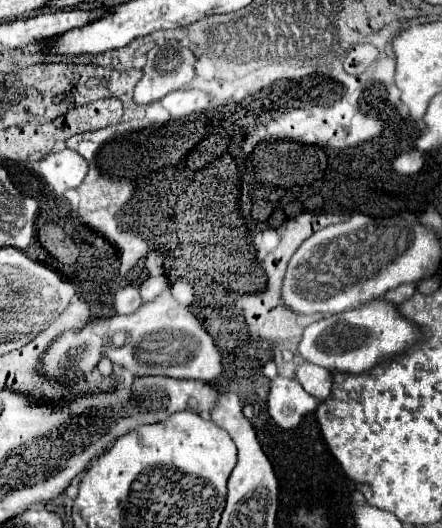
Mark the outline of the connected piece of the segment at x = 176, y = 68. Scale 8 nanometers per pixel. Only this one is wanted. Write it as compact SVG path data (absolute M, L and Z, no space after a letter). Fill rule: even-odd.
M170 40L162 46L154 46L148 52L144 76L136 84L134 102L144 106L164 98L168 92L186 88L194 78L194 60L194 54L188 48L182 48L176 40ZM148 84L152 84L150 90Z

